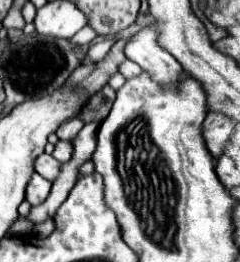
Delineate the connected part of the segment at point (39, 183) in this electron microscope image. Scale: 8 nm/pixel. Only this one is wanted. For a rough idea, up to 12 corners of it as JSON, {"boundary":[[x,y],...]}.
{"boundary":[[33,175],[27,187],[27,201],[35,207],[51,191],[51,183]]}

